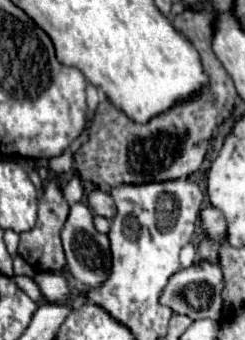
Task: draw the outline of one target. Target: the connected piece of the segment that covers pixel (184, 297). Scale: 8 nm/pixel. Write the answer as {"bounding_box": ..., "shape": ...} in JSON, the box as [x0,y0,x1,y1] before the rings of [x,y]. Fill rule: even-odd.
{"bounding_box":[163,261,223,321],"shape":[[[199,261],[191,265],[189,269],[179,269],[179,273],[171,275],[171,281],[167,281],[163,289],[163,305],[167,305],[173,313],[189,315],[191,319],[213,319],[219,321],[223,317],[223,273],[217,265],[211,265],[207,261]]]}

